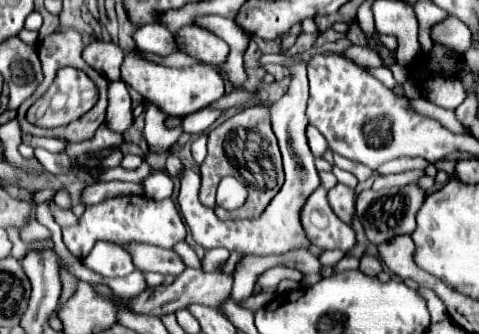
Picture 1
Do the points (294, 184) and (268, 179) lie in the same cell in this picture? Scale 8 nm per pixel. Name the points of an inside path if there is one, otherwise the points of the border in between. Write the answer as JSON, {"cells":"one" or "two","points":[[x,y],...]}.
{"cells":"two","points":[[232,220],[259,218],[284,184],[282,154],[271,125]]}

